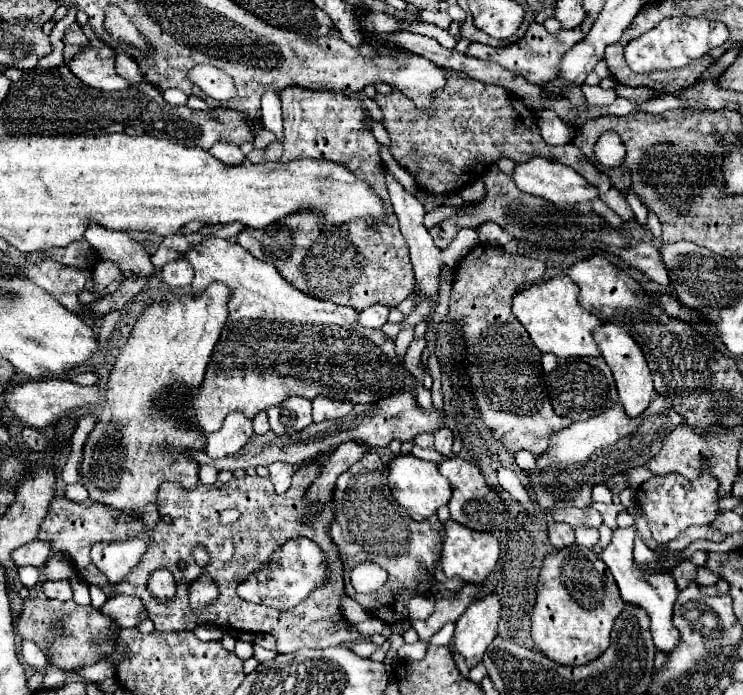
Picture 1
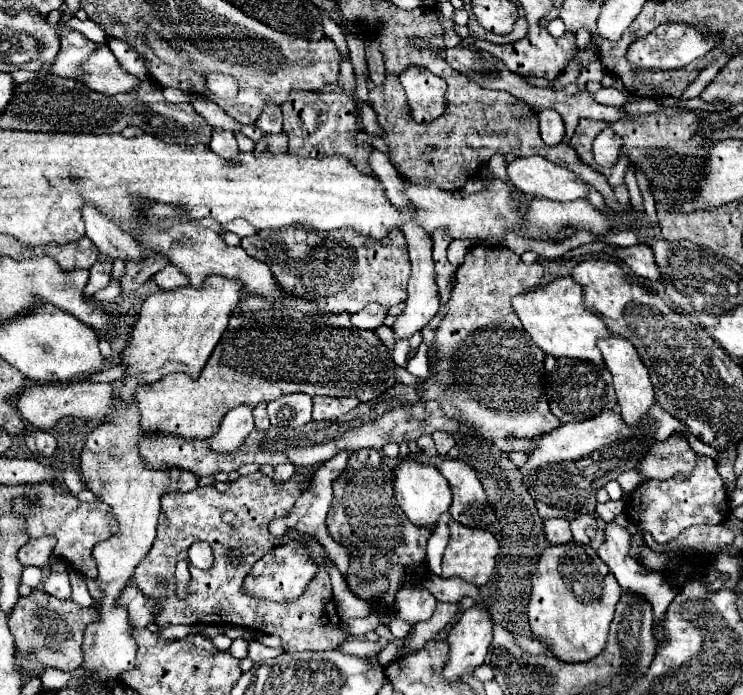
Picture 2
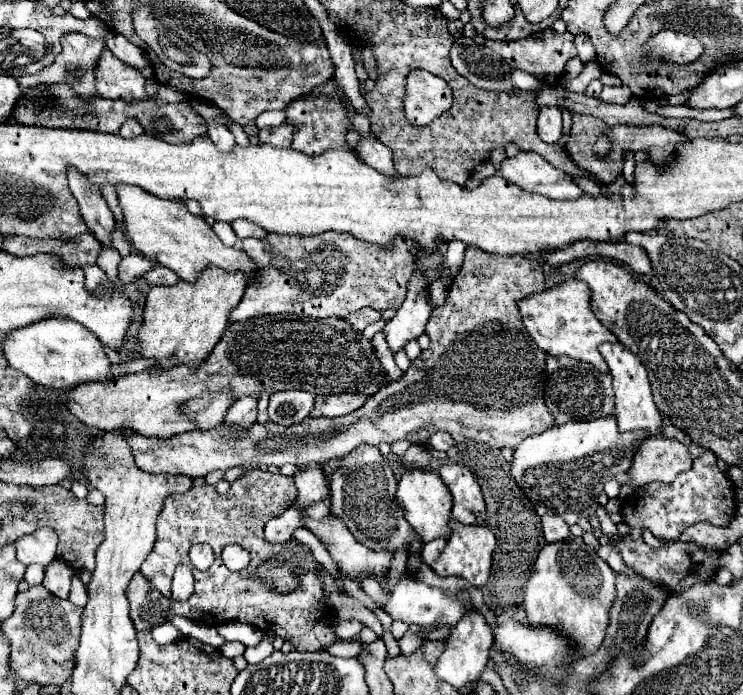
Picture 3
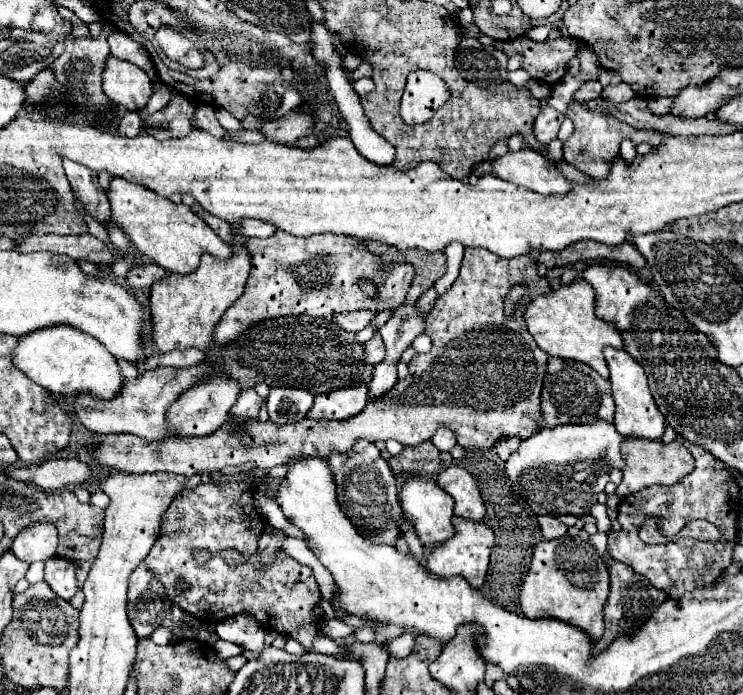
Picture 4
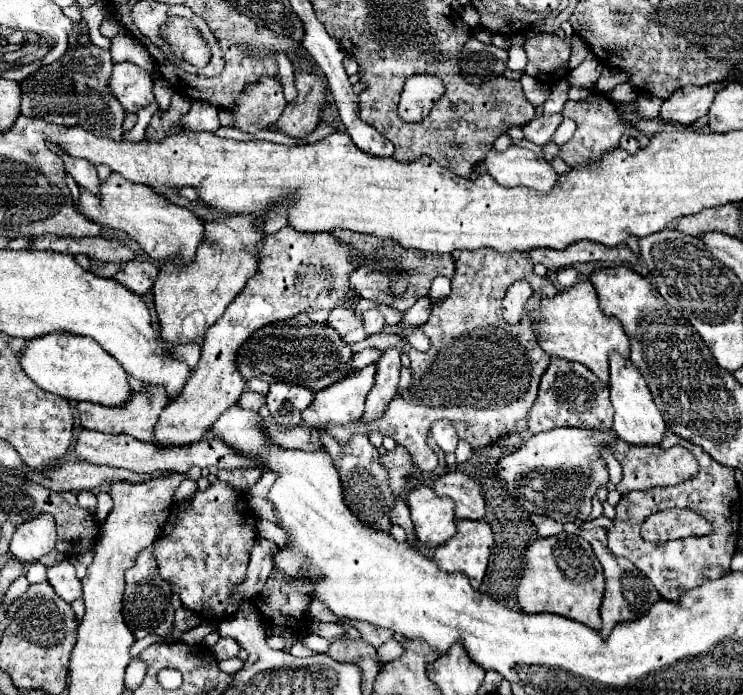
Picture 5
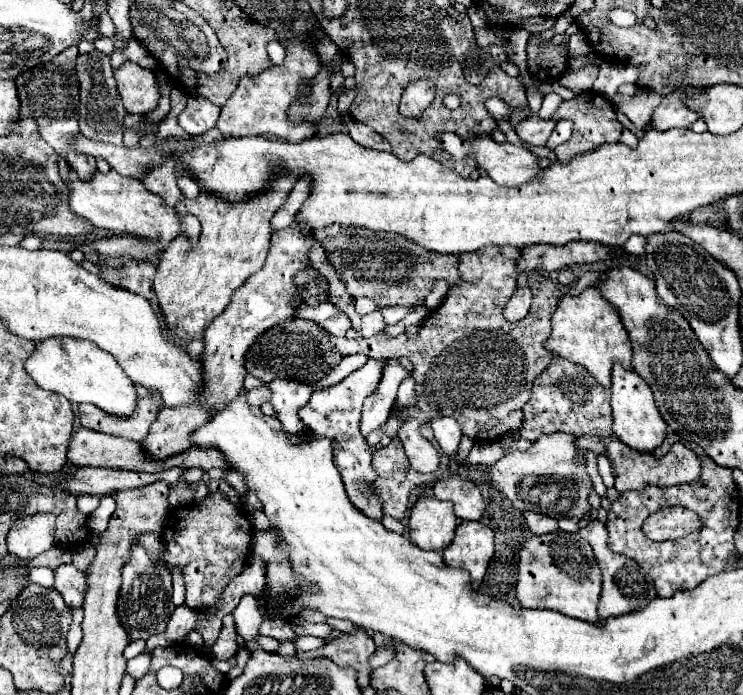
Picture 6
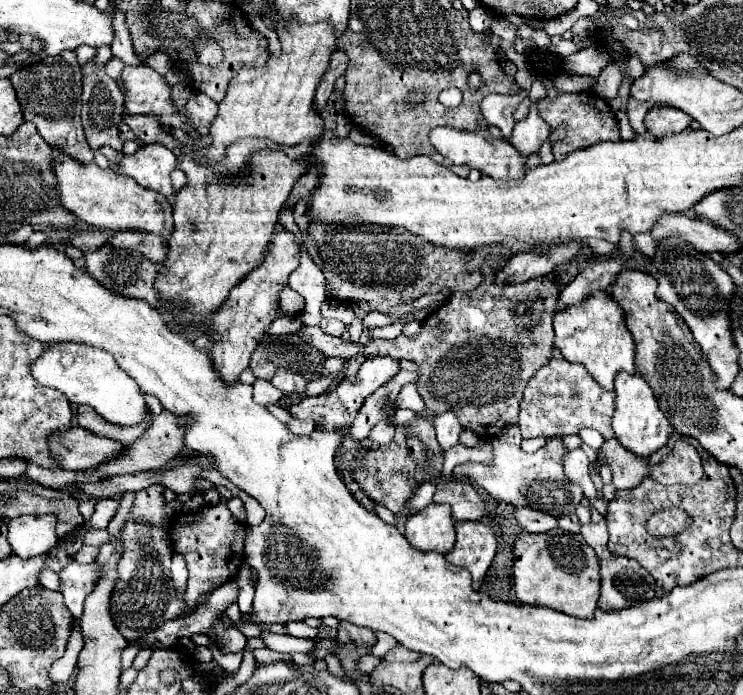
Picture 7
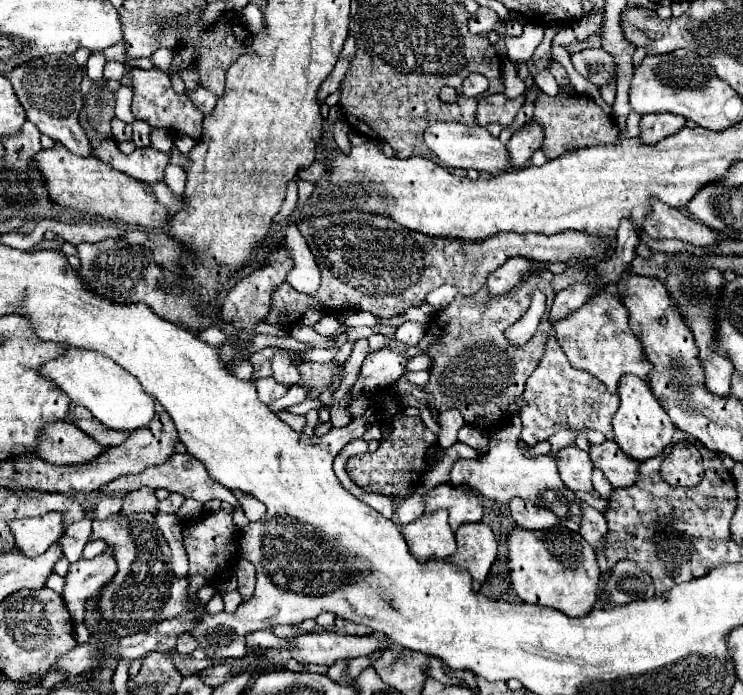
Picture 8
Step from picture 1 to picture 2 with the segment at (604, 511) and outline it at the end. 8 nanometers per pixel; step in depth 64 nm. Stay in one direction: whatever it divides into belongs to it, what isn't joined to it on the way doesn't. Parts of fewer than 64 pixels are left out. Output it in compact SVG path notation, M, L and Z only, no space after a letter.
M618 500L618 502L606 502L606 504L598 504L596 506L596 512L598 512L598 516L604 520L604 522L612 522L618 514L622 514L624 512L624 502L622 500Z

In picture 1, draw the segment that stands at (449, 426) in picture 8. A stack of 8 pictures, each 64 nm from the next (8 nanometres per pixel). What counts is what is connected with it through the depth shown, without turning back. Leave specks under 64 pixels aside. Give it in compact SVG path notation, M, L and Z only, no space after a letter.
M442 428L442 430L436 430L434 432L434 436L436 436L436 444L434 444L434 448L442 454L442 456L450 456L452 454L452 432L448 430L448 428Z

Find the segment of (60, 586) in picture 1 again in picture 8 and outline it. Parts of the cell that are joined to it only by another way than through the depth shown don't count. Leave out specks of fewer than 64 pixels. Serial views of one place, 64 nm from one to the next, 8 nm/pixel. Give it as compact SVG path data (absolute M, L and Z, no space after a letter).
M100 554L92 560L78 560L70 564L68 574L64 576L66 584L62 598L74 622L84 622L84 602L96 590L108 584L108 580L114 578L116 570L118 570L116 560L106 554Z

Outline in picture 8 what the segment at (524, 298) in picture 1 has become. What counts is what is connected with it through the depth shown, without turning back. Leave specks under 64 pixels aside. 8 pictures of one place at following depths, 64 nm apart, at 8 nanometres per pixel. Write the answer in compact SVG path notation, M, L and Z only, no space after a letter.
M600 290L592 300L588 300L582 308L576 312L570 312L566 318L558 320L554 326L554 336L558 344L562 346L566 358L574 368L590 372L594 378L598 378L608 392L616 392L618 380L624 374L634 374L642 380L648 378L650 364L646 364L642 358L642 344L640 340L630 332L628 326L628 310L620 304L620 300L610 290Z

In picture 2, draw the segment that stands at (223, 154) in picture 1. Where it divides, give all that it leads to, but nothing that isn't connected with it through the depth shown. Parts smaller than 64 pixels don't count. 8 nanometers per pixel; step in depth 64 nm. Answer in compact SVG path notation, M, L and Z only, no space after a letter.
M220 128L214 130L210 148L212 148L212 152L216 152L218 156L222 156L226 160L234 160L238 154L238 144L236 144L234 134L228 130L220 130Z

